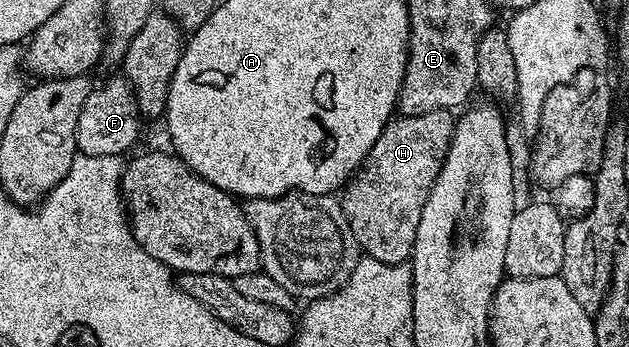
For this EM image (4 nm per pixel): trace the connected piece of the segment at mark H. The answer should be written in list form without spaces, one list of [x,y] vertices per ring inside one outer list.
[[[430,110],[413,116],[397,115],[389,120],[382,134],[378,134],[378,142],[370,146],[366,158],[342,189],[346,222],[350,222],[350,230],[363,255],[378,258],[378,262],[387,264],[403,264],[411,257],[414,234],[418,234],[418,222],[422,218],[422,206],[426,206],[426,198],[444,165],[453,127],[451,111]]]

